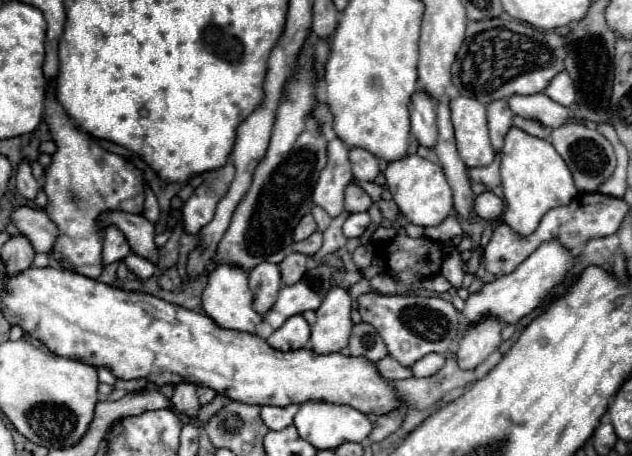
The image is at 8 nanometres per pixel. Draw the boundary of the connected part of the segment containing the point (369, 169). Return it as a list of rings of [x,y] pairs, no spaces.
[[[353,147],[349,151],[349,159],[351,159],[351,167],[353,167],[353,177],[357,181],[375,181],[379,175],[379,161],[373,153]]]

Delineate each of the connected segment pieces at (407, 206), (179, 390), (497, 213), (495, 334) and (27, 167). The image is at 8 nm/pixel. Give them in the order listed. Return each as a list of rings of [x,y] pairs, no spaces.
[[[407,155],[399,161],[389,163],[385,169],[385,181],[393,195],[393,201],[413,225],[437,227],[453,213],[453,193],[441,165],[437,163],[431,163],[419,155]]]
[[[183,383],[183,385],[175,385],[175,393],[171,397],[171,403],[175,405],[175,409],[183,415],[189,415],[191,419],[197,417],[197,409],[201,409],[197,395],[195,395],[195,385],[191,383]]]
[[[485,191],[475,199],[475,213],[485,221],[497,221],[503,215],[505,203],[493,191]]]
[[[487,317],[463,331],[455,353],[461,369],[477,369],[501,343],[501,321]]]
[[[21,159],[19,167],[17,167],[17,189],[25,199],[35,199],[37,191],[39,191],[39,181],[33,177],[31,173],[31,163],[27,159]]]

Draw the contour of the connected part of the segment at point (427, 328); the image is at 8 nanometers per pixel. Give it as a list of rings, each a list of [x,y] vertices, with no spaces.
[[[363,293],[357,299],[357,311],[361,313],[361,321],[377,329],[389,355],[403,367],[411,367],[417,359],[429,353],[449,353],[457,341],[461,327],[461,313],[453,307],[453,303],[441,297],[423,297],[413,293],[411,295]]]

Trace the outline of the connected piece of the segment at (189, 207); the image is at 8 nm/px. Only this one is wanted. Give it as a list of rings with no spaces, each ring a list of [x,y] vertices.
[[[227,163],[225,167],[209,171],[205,175],[203,183],[193,191],[193,195],[187,199],[183,207],[183,221],[187,233],[199,233],[201,227],[205,227],[213,219],[217,201],[221,201],[221,197],[227,193],[233,181],[233,173],[233,163]]]

